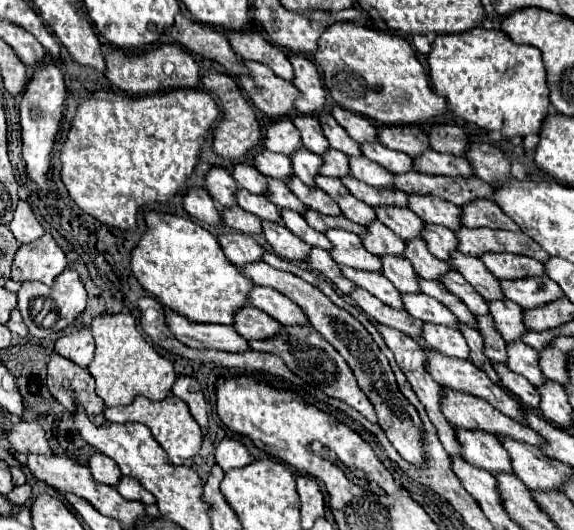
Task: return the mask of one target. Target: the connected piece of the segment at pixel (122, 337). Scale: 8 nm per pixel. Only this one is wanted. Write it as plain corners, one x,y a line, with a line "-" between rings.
103,314
91,324
91,334
95,338
95,358
89,364
89,374
95,378
95,392
105,402
105,406
131,404
135,396
145,396
149,400
163,400
169,396
175,382
173,364
159,356
159,352
141,338
137,330
137,320
133,314

